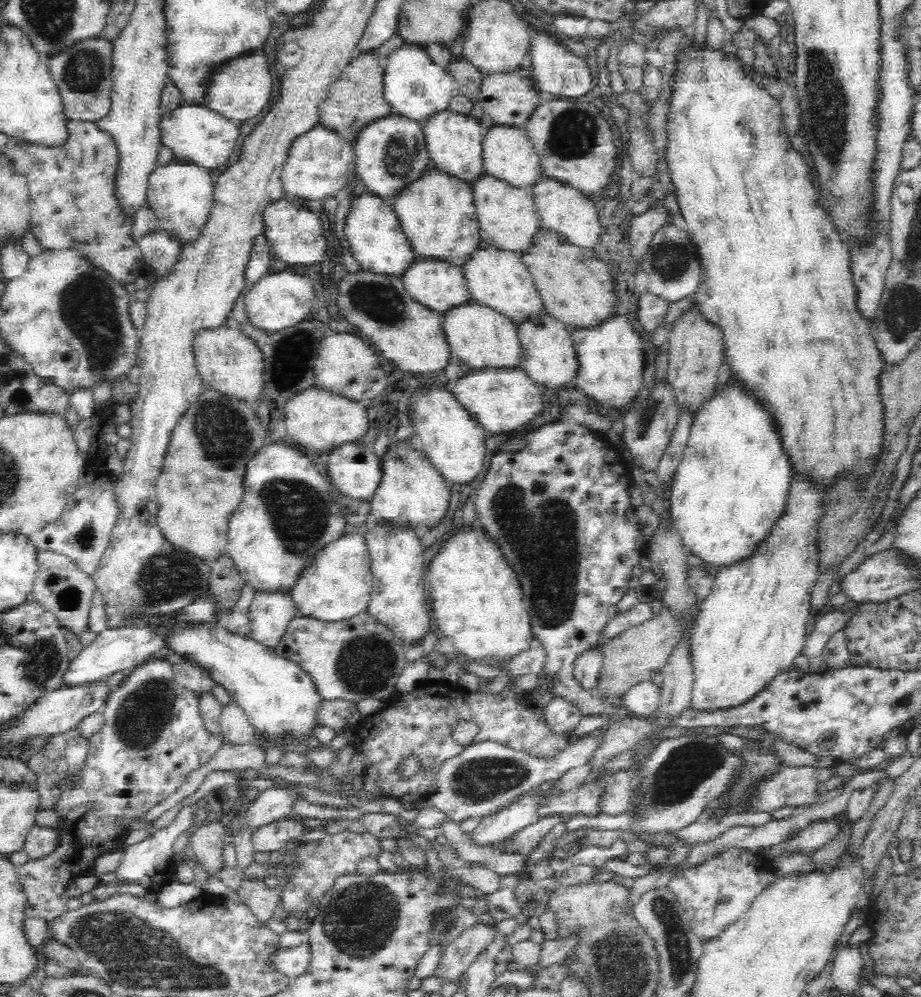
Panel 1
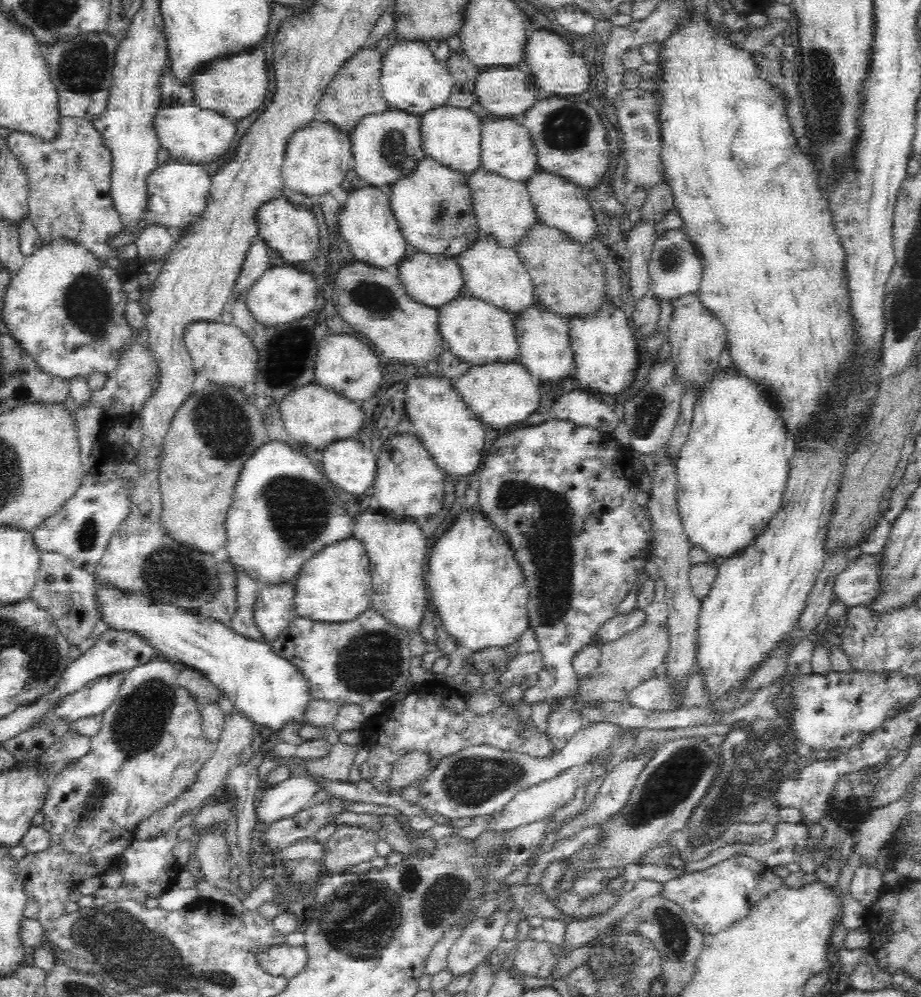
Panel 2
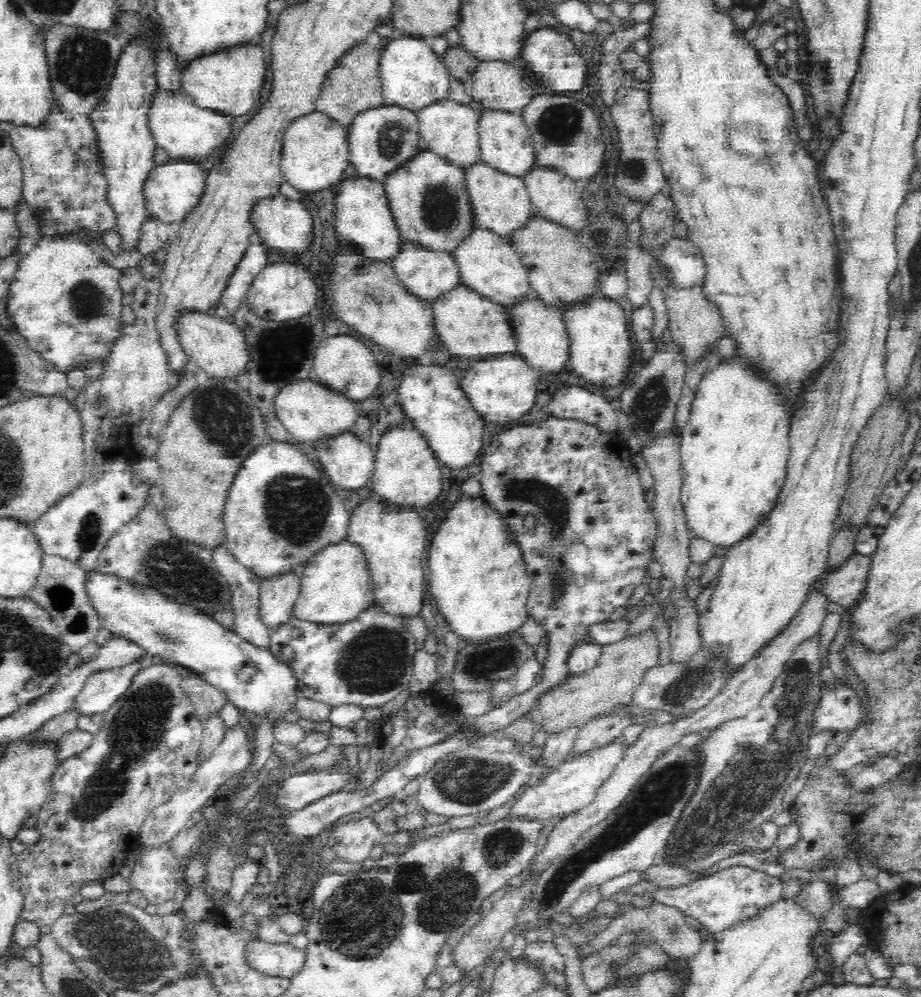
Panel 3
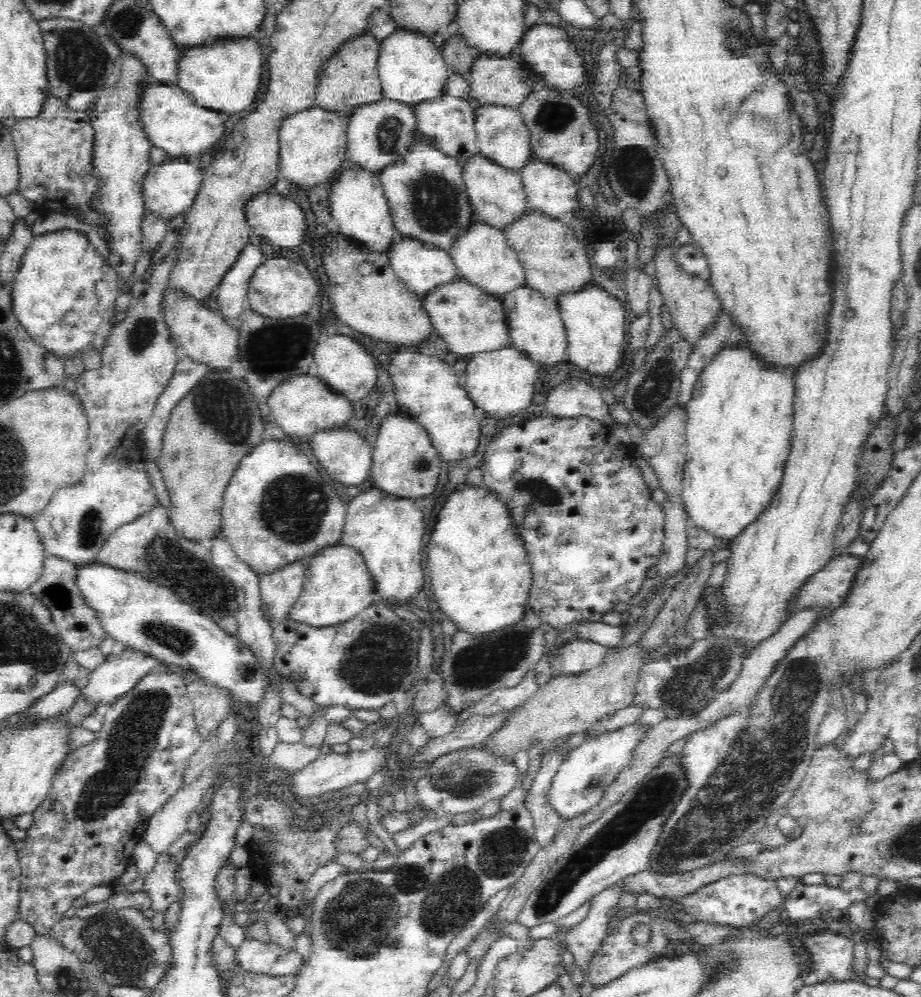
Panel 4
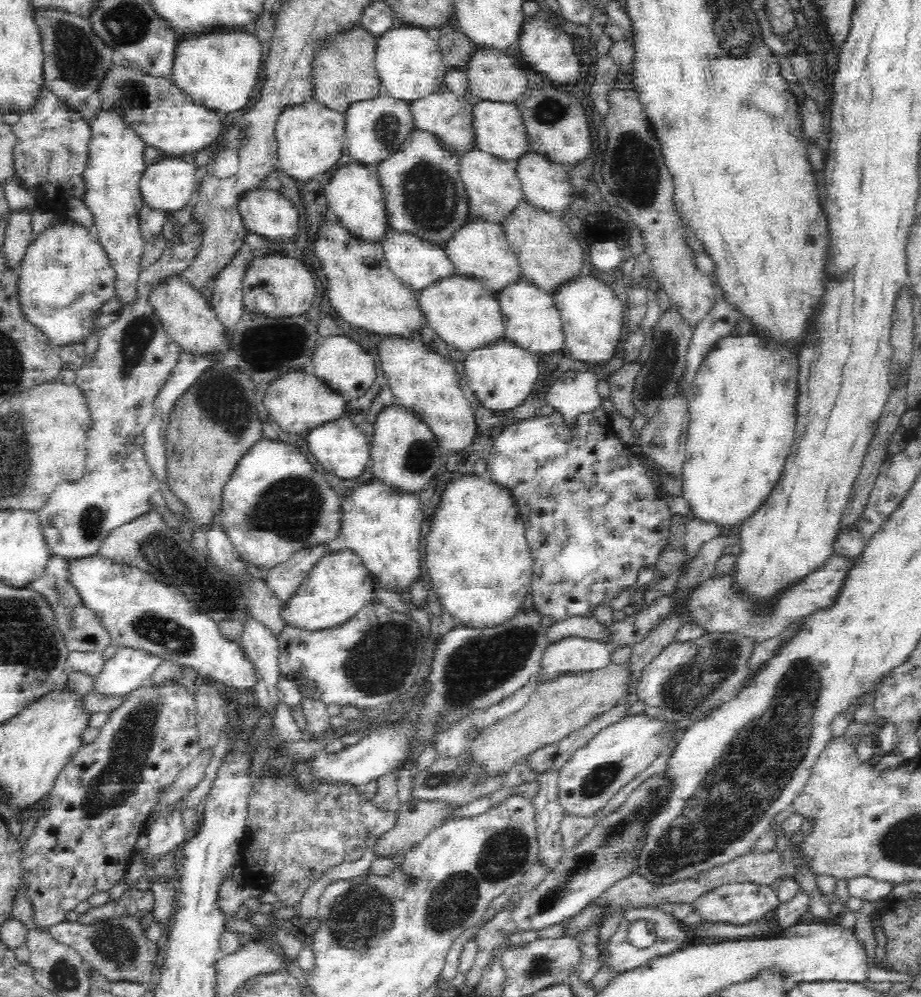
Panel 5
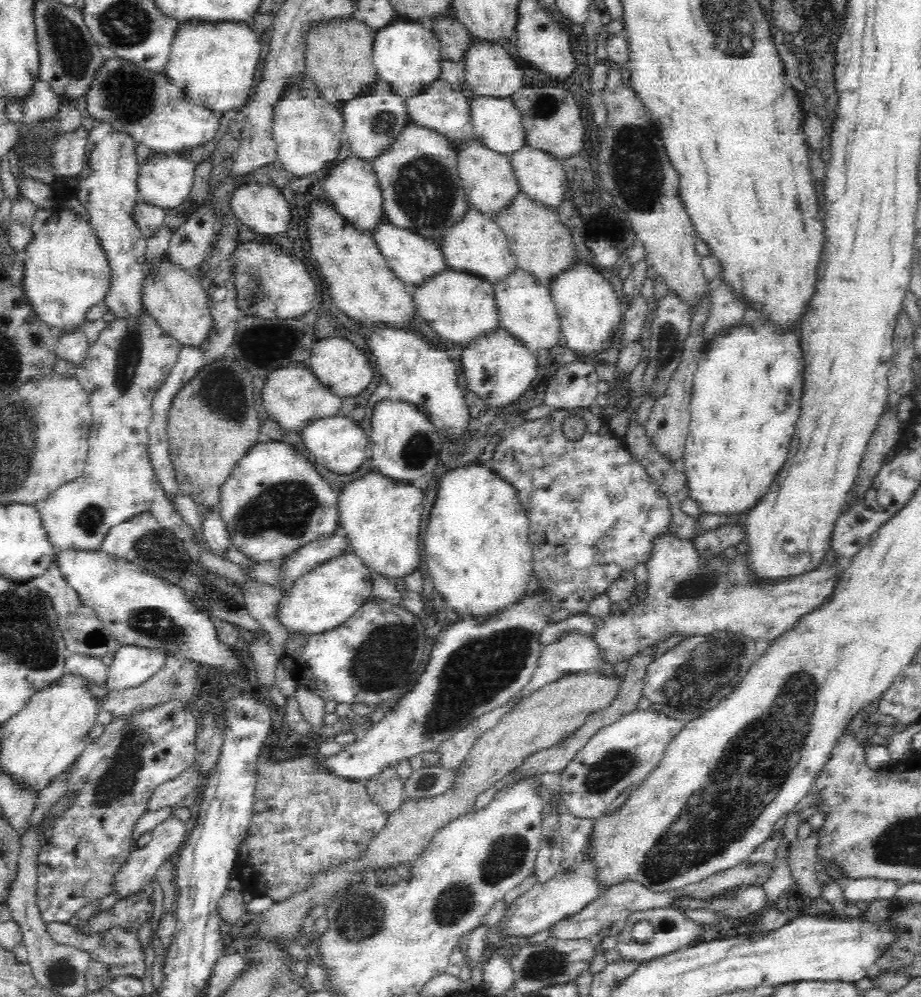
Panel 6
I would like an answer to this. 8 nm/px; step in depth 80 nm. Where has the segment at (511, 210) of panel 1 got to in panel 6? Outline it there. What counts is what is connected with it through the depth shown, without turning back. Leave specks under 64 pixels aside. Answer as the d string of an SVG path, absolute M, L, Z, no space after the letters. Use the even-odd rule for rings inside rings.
M476 138L464 146L457 155L458 174L466 193L468 208L477 210L495 221L498 212L508 208L521 190L510 158L484 149Z

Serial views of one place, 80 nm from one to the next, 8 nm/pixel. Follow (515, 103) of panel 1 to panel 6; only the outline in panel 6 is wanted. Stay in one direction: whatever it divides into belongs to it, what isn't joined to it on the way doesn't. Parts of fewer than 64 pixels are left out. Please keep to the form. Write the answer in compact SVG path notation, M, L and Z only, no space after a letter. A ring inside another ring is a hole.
M475 40L468 48L464 61L466 84L475 96L509 98L523 87L522 68L502 45L492 45L492 43Z

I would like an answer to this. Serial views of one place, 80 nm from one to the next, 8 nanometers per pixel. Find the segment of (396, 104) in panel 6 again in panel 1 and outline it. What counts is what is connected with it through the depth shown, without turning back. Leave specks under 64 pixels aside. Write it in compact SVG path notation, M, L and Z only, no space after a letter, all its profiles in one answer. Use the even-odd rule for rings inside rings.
M386 116L366 126L358 135L355 144L354 167L359 180L366 186L366 192L393 202L398 194L420 180L432 162L427 150L422 124L402 116Z

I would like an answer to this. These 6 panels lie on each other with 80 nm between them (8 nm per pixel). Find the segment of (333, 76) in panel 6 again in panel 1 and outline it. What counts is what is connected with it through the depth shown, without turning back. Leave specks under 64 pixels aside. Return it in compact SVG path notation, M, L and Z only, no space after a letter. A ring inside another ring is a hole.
M370 52L368 54L360 54L358 58L354 58L352 61L350 61L349 66L346 66L346 68L344 68L344 71L339 75L338 80L330 84L330 90L328 92L328 96L326 96L324 100L320 101L319 116L318 116L319 124L321 124L326 130L334 131L340 138L343 138L348 143L350 143L352 146L354 146L354 152L355 152L355 144L357 142L358 135L361 134L362 130L364 130L366 126L372 124L372 122L376 122L377 120L386 118L386 116L390 116L390 114L392 114L391 106L386 102L386 99L384 99L384 95L383 95L384 74L385 74L385 68L380 67L380 64L378 62L378 56L376 56L373 52Z

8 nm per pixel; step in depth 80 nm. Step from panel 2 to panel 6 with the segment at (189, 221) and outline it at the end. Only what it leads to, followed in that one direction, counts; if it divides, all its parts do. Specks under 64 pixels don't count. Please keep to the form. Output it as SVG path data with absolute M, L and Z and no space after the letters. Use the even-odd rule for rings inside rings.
M154 153L146 162L141 164L140 170L138 170L139 200L156 208L166 208L166 210L178 208L190 196L195 166L196 163L191 161L187 155Z

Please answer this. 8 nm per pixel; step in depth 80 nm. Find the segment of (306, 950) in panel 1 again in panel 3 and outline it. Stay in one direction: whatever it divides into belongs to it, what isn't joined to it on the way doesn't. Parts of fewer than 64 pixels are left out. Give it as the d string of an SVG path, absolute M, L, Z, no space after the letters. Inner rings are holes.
M250 942L246 946L249 965L260 974L273 978L292 979L302 970L307 951L288 943Z

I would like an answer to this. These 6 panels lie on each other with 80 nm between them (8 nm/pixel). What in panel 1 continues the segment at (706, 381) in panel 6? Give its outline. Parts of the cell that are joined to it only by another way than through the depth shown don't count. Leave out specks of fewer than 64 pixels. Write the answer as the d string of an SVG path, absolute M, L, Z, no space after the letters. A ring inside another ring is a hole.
M731 381L717 387L714 398L692 420L682 462L679 462L671 484L668 507L682 545L690 554L698 556L703 566L717 572L745 562L772 536L774 526L786 513L794 478L781 448L769 414L764 414L758 403Z

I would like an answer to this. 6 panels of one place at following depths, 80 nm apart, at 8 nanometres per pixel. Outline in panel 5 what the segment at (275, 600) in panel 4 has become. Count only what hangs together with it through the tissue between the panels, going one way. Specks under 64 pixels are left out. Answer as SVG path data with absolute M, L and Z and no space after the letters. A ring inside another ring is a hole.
M317 545L294 554L290 561L278 564L267 572L262 578L266 588L272 593L272 596L284 608L302 584L302 580L306 578L314 564L318 562L324 555L330 554L328 545Z

